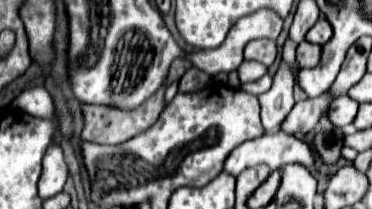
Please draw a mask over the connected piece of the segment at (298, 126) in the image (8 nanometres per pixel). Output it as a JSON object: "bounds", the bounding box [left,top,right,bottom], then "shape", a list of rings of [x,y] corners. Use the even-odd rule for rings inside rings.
{"bounds":[281,92,329,134],"shape":[[[329,92],[325,96],[317,96],[317,98],[307,98],[301,100],[293,106],[293,110],[289,112],[289,116],[283,120],[281,130],[287,134],[307,134],[309,130],[313,130],[317,126],[317,120],[321,118],[321,112],[325,112],[325,108],[329,108]]]}

